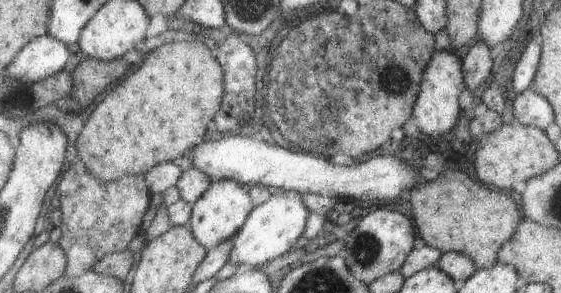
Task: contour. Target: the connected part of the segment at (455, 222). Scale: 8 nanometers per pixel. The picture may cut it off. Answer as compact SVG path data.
M443 170L437 180L419 184L410 192L409 202L418 241L442 253L464 254L478 269L497 263L499 249L513 236L519 224L519 210L513 198L481 186L479 180L471 180L461 170Z

